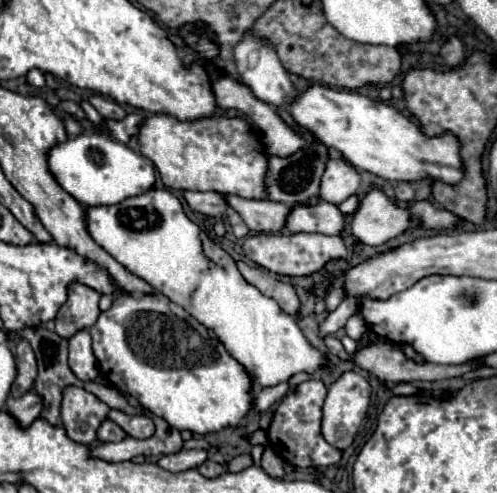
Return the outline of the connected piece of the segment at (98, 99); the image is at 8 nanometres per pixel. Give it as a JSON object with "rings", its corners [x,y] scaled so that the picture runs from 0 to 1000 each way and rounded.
{"rings":[[[183,191],[183,195],[179,195],[179,207],[183,207],[183,215],[187,215],[187,219],[207,235],[207,239],[243,243],[243,239],[252,235],[252,223],[247,223],[235,207],[215,203],[215,199],[199,195],[199,191]]]}

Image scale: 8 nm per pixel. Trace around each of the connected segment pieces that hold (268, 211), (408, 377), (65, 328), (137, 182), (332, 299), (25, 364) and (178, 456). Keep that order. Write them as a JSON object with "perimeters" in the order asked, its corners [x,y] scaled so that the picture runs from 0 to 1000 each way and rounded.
{"perimeters":[[[[457,398],[461,414],[485,434],[497,462],[509,471],[561,471],[569,467],[586,418],[545,406],[497,406],[481,398]]],[[[746,698],[714,718],[714,738],[771,775],[831,775],[831,771],[891,771],[911,763],[932,763],[948,746],[964,746],[960,734],[928,742],[883,742],[867,734],[835,734],[815,722],[815,714],[787,706],[783,698]]],[[[143,572],[135,584],[135,613],[111,641],[111,673],[127,686],[143,686],[151,673],[171,669],[199,645],[203,596],[163,572]]],[[[159,272],[115,292],[99,308],[99,341],[111,365],[167,418],[239,414],[308,381],[312,337],[288,312],[219,280],[215,272]]],[[[670,584],[670,588],[658,596],[658,604],[654,604],[654,613],[658,613],[658,629],[674,629],[690,604],[694,604],[694,588],[686,588],[686,584]]],[[[54,690],[34,694],[30,726],[34,726],[34,767],[30,767],[30,779],[22,783],[22,803],[38,807],[66,787],[66,775],[74,767],[70,718],[66,718],[62,702],[54,698]]],[[[364,913],[364,917],[352,917],[352,921],[324,925],[324,933],[316,941],[324,949],[340,953],[340,957],[372,957],[372,953],[396,949],[412,933],[416,933],[412,913]]]]}

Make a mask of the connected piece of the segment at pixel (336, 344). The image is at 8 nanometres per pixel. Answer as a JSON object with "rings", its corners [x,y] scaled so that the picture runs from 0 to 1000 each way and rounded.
{"rings":[[[658,682],[654,686],[654,698],[658,698],[658,710],[670,718],[670,722],[682,722],[686,730],[702,730],[706,722],[690,710],[690,698],[674,686],[674,682]]]}

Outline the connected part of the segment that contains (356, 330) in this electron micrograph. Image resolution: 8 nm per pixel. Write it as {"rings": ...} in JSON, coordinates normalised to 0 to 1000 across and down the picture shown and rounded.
{"rings":[[[718,633],[718,637],[710,637],[710,641],[702,645],[694,669],[698,669],[698,682],[702,682],[702,686],[710,686],[710,690],[722,694],[722,690],[730,686],[730,677],[738,673],[738,657],[734,657],[734,649],[726,645],[726,637]]]}

